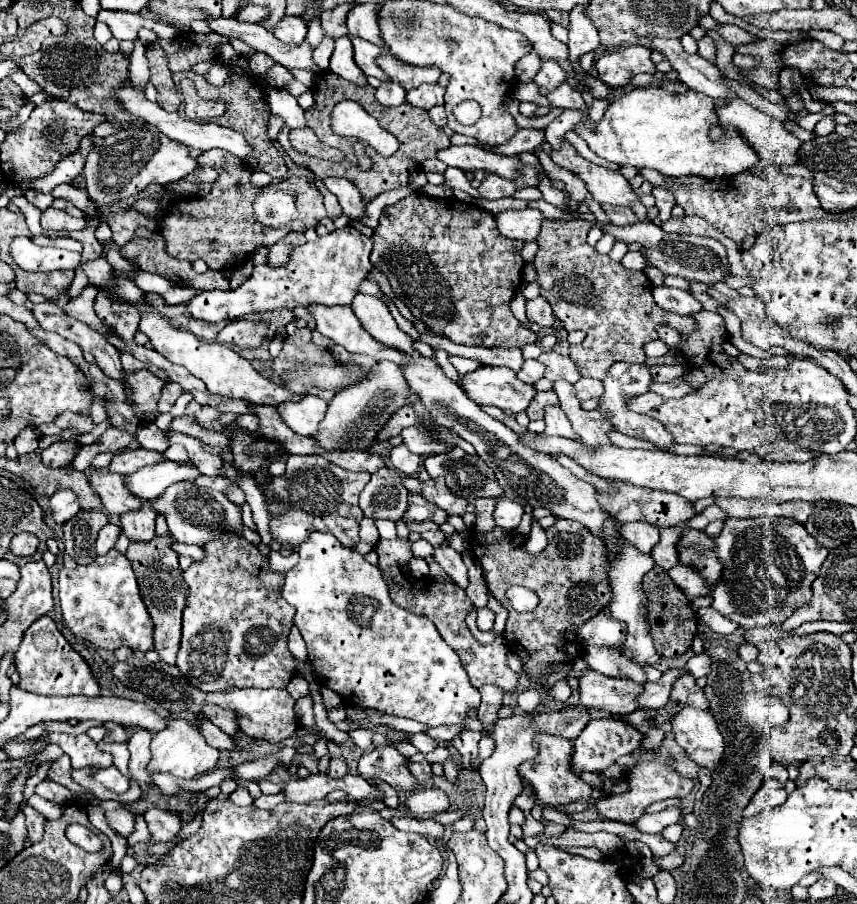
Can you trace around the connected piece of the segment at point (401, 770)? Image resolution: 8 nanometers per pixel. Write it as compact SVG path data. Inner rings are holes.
M388 744L376 746L370 752L364 752L358 764L358 772L360 776L382 778L396 790L404 790L404 792L420 790L408 766L404 766L404 756L394 746L388 746Z

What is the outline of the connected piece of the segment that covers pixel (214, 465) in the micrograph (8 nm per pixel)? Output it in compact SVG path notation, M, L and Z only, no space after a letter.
M170 434L168 440L170 440L170 444L184 444L186 446L188 458L196 464L196 468L200 470L202 476L226 476L224 462L218 456L208 454L202 448L202 440L186 436L186 434Z

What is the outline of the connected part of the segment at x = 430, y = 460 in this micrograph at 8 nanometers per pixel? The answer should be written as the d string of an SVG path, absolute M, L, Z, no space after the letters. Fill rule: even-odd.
M460 448L428 456L424 466L432 478L444 476L448 488L452 488L456 496L466 496L466 500L502 496L502 488L484 460L478 456L468 456Z

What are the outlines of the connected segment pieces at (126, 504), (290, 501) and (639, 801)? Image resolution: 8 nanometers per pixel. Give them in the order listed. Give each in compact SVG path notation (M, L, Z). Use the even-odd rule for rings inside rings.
M92 468L92 470L88 470L88 480L90 480L92 488L98 492L98 496L102 498L102 504L108 514L120 516L124 512L142 508L140 498L134 496L132 492L128 492L128 488L124 486L122 476L100 476L96 472L96 468Z
M288 456L286 474L280 478L272 478L272 482L264 488L266 498L280 498L288 504L288 512L280 518L270 520L272 538L280 544L298 546L302 544L310 532L330 532L344 546L354 546L358 538L358 524L364 518L358 506L358 494L368 484L368 472L348 472L336 464L330 464L322 456Z
M640 762L636 768L632 768L626 776L628 784L630 784L630 790L624 792L624 794L618 794L618 796L608 796L608 798L602 798L596 802L596 808L600 814L604 814L606 818L610 820L618 820L618 822L626 822L626 824L632 824L636 822L642 814L644 814L644 808L650 806L652 802L658 802L658 800L666 800L666 798L686 798L692 788L694 788L694 782L680 776L678 772L674 772L672 768L664 766L662 762Z

